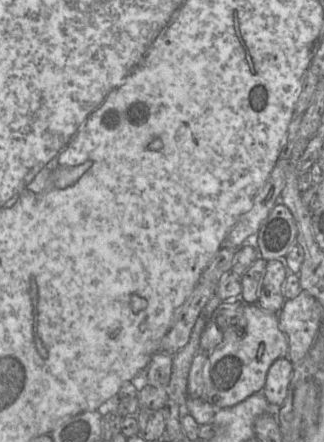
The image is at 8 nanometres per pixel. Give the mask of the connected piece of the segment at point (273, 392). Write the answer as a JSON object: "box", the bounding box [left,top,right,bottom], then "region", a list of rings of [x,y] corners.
{"box":[262,357,293,406],"region":[[[287,357],[277,359],[272,363],[262,390],[269,403],[277,406],[284,403],[292,373],[293,363]]]}

